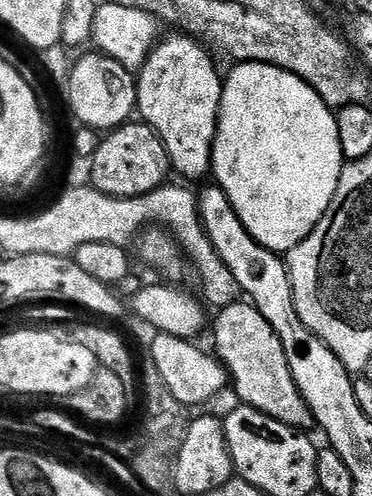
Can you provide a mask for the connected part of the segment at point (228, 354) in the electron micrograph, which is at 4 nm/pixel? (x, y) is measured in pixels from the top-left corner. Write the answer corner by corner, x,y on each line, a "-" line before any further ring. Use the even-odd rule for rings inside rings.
232,303
217,313
214,354
223,363
231,390
236,390
240,398
237,400
243,406
258,409
258,413
274,421
282,421
282,425
294,427
301,433
311,432
316,427
316,418
304,404
298,385
294,385
294,377
286,361
286,349
282,349
278,333
270,329
270,321
266,321
266,317
262,317
251,303

